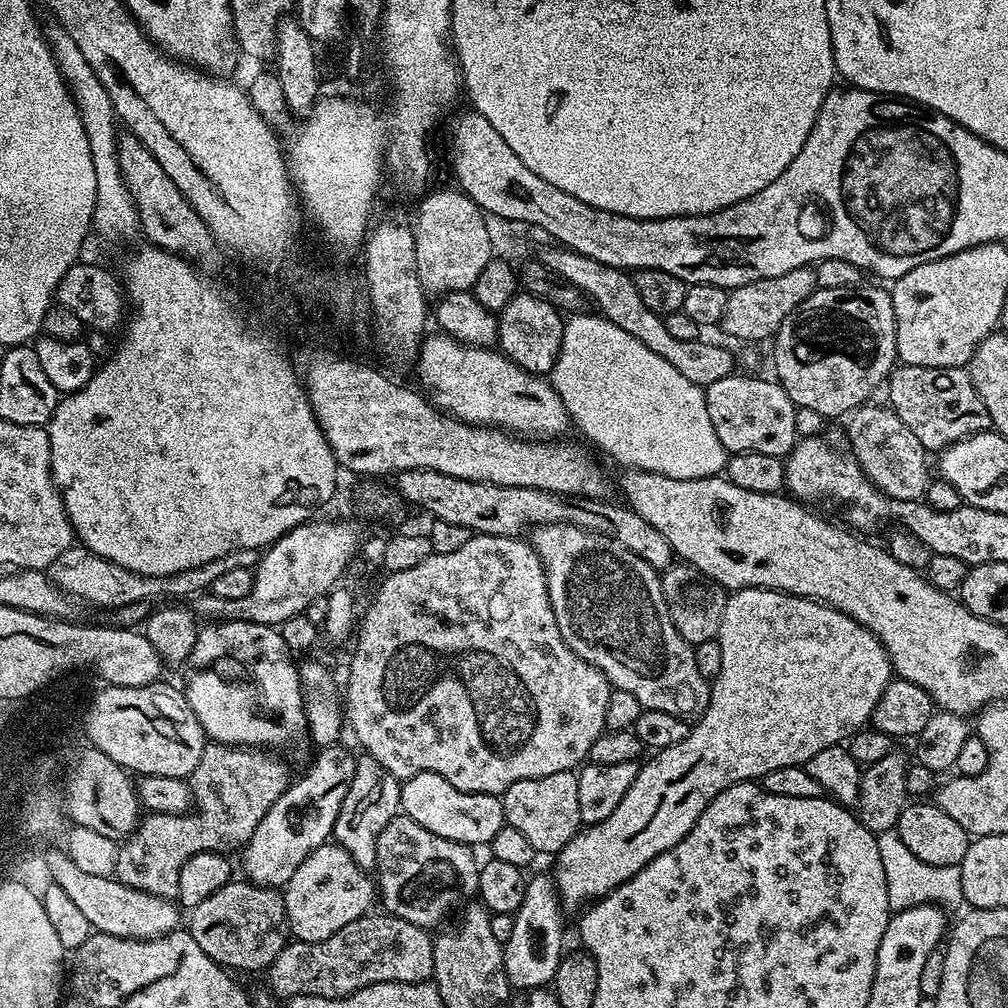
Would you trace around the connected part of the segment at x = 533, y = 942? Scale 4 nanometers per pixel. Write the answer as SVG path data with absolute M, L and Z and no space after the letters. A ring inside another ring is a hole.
M551 875L531 877L522 898L522 906L518 906L512 917L514 930L510 930L510 938L503 944L506 978L513 989L531 990L553 983L562 957L560 947L564 944L560 912L562 913L562 905Z

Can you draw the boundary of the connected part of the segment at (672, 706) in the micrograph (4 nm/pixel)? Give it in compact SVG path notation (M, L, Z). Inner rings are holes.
M541 524L533 532L536 533L530 538L530 545L532 551L540 559L540 564L544 567L544 582L548 587L548 601L552 603L554 622L558 626L558 634L562 634L566 646L578 658L585 660L590 666L594 666L600 671L613 689L621 688L630 694L634 694L634 698L638 698L641 709L666 710L666 714L674 714L685 718L699 717L708 705L710 684L709 681L702 678L702 674L698 674L698 662L694 662L693 645L687 644L678 634L678 630L674 630L674 622L666 606L661 573L649 566L642 558L638 558L638 554L619 546L610 546L609 541L601 536L599 532L589 532L588 529L580 528L576 524Z

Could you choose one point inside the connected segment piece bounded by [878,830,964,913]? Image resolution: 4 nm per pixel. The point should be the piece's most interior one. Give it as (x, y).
(910, 881)

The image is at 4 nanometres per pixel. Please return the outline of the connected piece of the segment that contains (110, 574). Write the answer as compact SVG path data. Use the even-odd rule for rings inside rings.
M74 544L65 550L46 569L46 575L52 584L79 601L92 602L98 606L110 606L111 609L122 605L134 605L151 600L156 596L189 596L193 597L207 591L214 580L227 571L236 569L255 569L260 562L261 551L254 547L235 548L230 553L206 562L200 567L179 571L178 574L164 576L142 576L137 572L126 570L108 559L94 554L84 545Z

